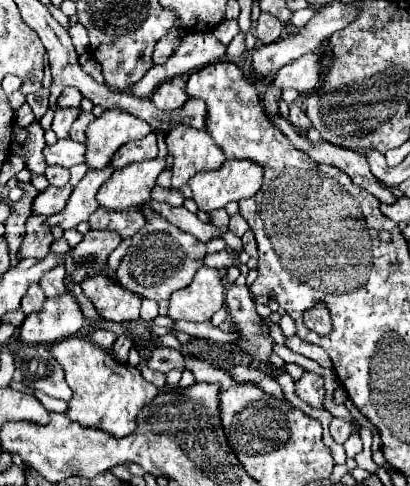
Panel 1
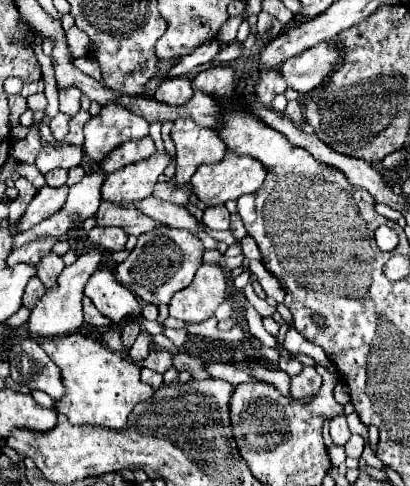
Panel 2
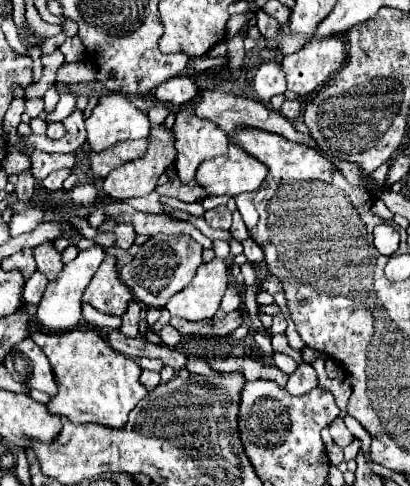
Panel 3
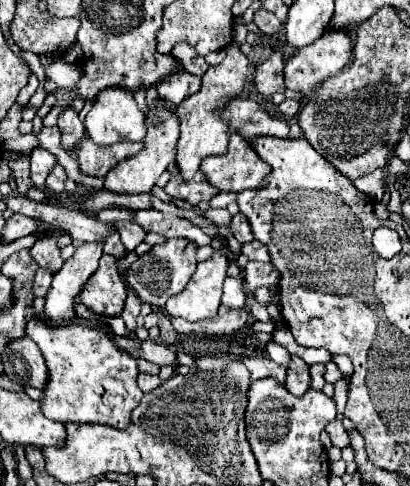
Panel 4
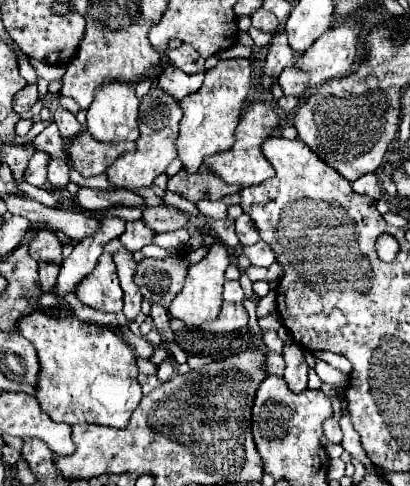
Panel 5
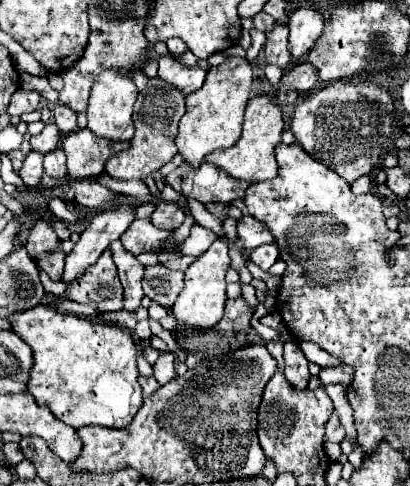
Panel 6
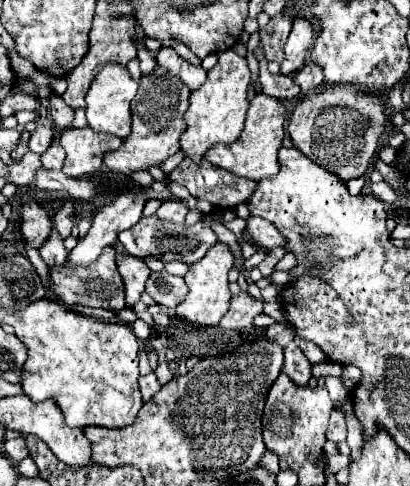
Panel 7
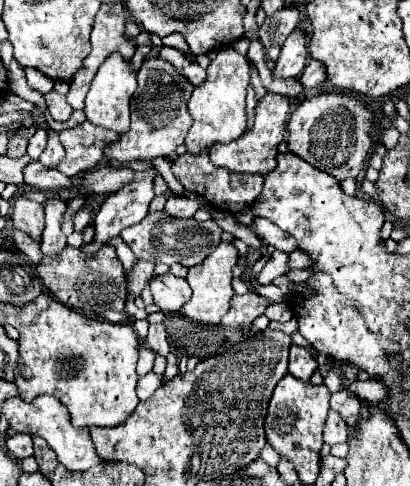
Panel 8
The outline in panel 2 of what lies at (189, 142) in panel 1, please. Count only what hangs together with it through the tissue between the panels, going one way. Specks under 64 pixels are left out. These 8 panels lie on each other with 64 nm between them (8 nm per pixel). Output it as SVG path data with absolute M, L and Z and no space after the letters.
M180 118L172 126L176 146L176 184L184 186L200 164L216 164L226 154L226 144L218 132L208 126L198 126L194 120Z

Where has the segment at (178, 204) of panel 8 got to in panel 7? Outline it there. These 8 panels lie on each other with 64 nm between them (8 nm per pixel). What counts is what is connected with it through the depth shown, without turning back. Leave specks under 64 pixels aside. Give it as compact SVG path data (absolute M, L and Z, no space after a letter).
M166 200L162 202L162 206L158 208L158 218L174 222L174 224L182 224L186 220L186 214L190 212L190 208L182 202L182 200Z

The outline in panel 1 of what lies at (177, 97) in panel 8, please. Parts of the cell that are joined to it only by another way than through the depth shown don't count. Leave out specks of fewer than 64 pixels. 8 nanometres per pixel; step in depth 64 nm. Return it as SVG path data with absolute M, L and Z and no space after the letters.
M154 158L150 162L138 162L114 170L112 176L98 190L100 206L110 210L126 210L142 206L150 200L150 192L156 186L158 174L166 168L164 158Z

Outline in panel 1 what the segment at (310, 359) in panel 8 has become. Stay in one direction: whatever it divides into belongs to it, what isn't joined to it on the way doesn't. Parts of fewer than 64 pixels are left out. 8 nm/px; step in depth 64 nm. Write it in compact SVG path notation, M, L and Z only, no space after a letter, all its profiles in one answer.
M304 372L300 380L296 380L296 394L304 402L308 402L312 408L322 408L324 400L324 386L322 386L322 376L314 372Z

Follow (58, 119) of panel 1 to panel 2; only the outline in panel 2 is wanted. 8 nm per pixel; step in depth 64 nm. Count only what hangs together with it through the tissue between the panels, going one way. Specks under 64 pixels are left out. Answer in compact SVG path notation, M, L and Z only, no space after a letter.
M58 114L56 118L52 118L50 120L50 130L52 130L52 136L54 136L54 140L62 140L66 134L68 134L68 116L64 116L64 114Z

